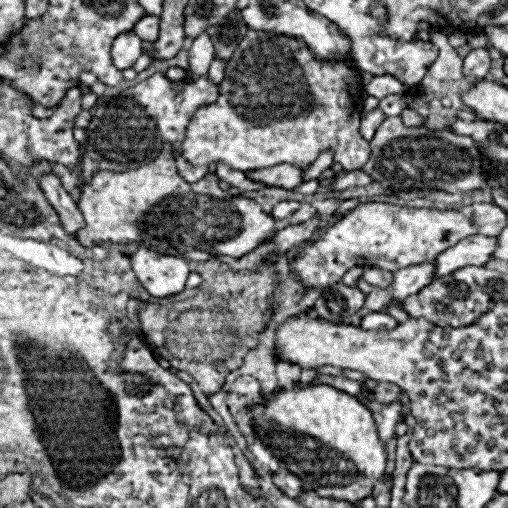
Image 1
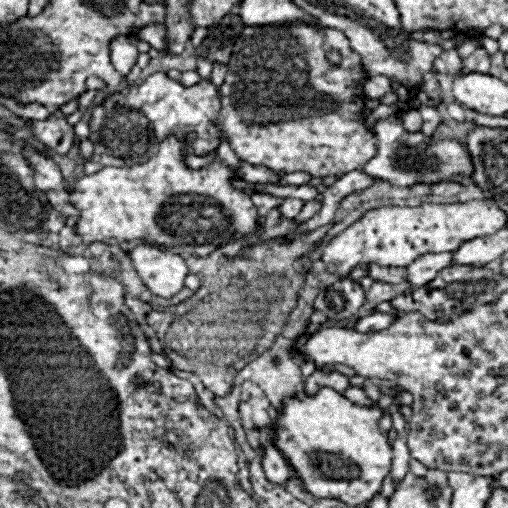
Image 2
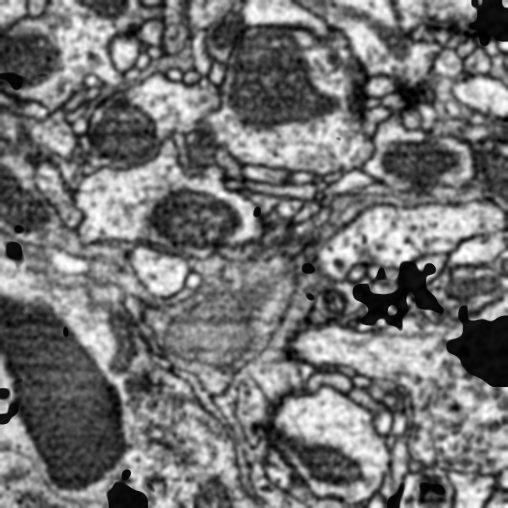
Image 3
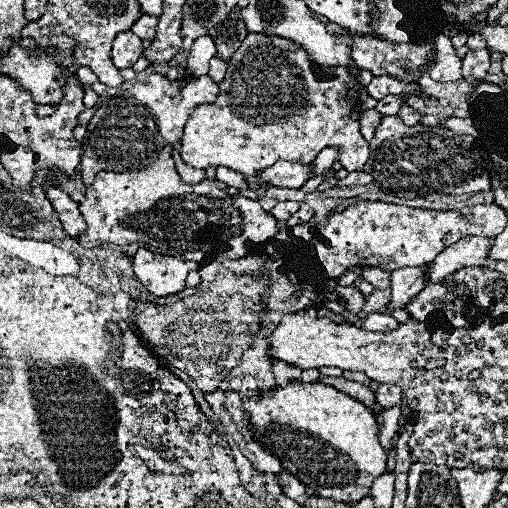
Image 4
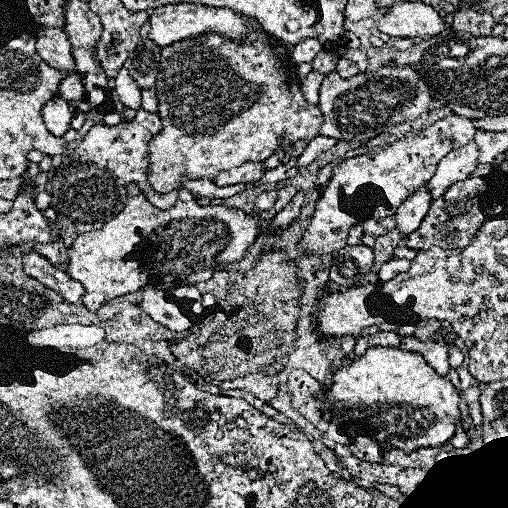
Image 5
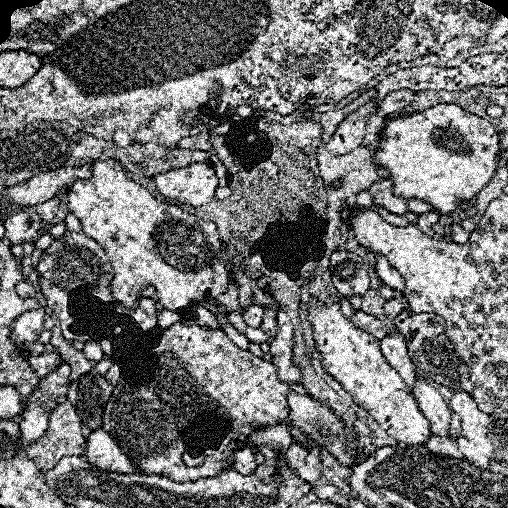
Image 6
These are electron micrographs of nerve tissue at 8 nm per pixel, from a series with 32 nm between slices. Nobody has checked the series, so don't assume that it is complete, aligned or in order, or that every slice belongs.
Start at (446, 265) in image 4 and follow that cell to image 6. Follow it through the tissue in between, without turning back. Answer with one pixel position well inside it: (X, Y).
(438, 412)

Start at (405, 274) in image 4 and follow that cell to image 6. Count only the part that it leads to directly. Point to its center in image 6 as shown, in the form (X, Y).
(397, 352)

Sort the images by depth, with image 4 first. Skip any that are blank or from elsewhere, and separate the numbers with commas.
4, 1, 5, 3, 2, 6

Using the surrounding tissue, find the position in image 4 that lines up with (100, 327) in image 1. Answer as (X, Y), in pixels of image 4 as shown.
(100, 327)

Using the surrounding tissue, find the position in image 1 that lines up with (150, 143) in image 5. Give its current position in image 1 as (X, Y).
(201, 111)

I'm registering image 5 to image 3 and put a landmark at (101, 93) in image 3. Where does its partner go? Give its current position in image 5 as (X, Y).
(51, 165)

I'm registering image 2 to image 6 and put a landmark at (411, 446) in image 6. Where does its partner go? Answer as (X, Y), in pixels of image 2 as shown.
(497, 202)

